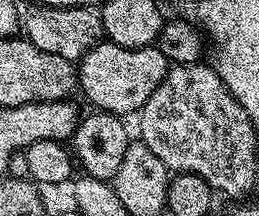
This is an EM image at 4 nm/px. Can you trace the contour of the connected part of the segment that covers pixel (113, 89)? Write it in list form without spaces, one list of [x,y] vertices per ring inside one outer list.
[[[96,42],[77,63],[79,76],[78,89],[92,102],[96,111],[120,116],[134,115],[142,110],[144,104],[153,96],[157,84],[165,77],[169,69],[167,57],[159,51],[158,45],[133,48],[121,48],[117,44]]]

